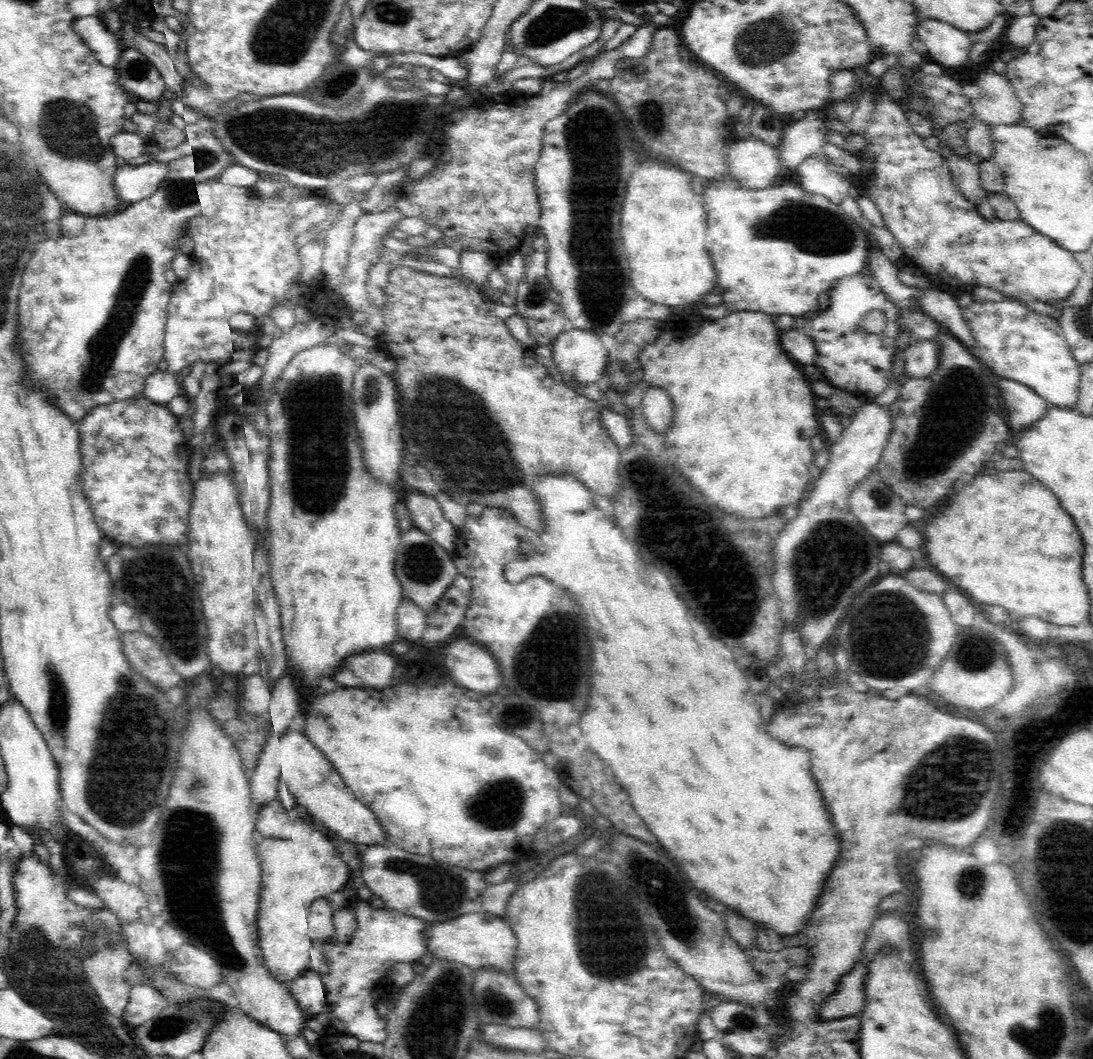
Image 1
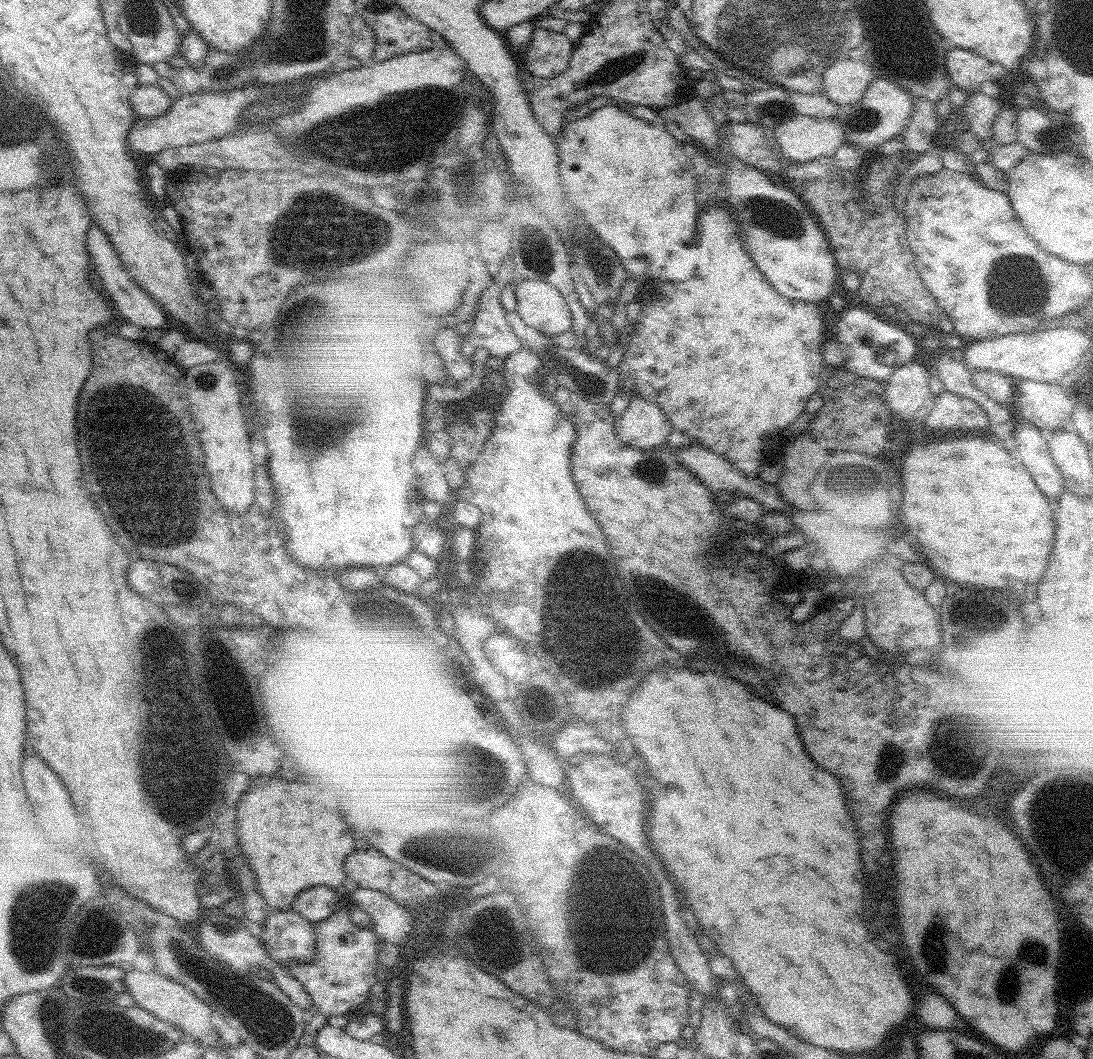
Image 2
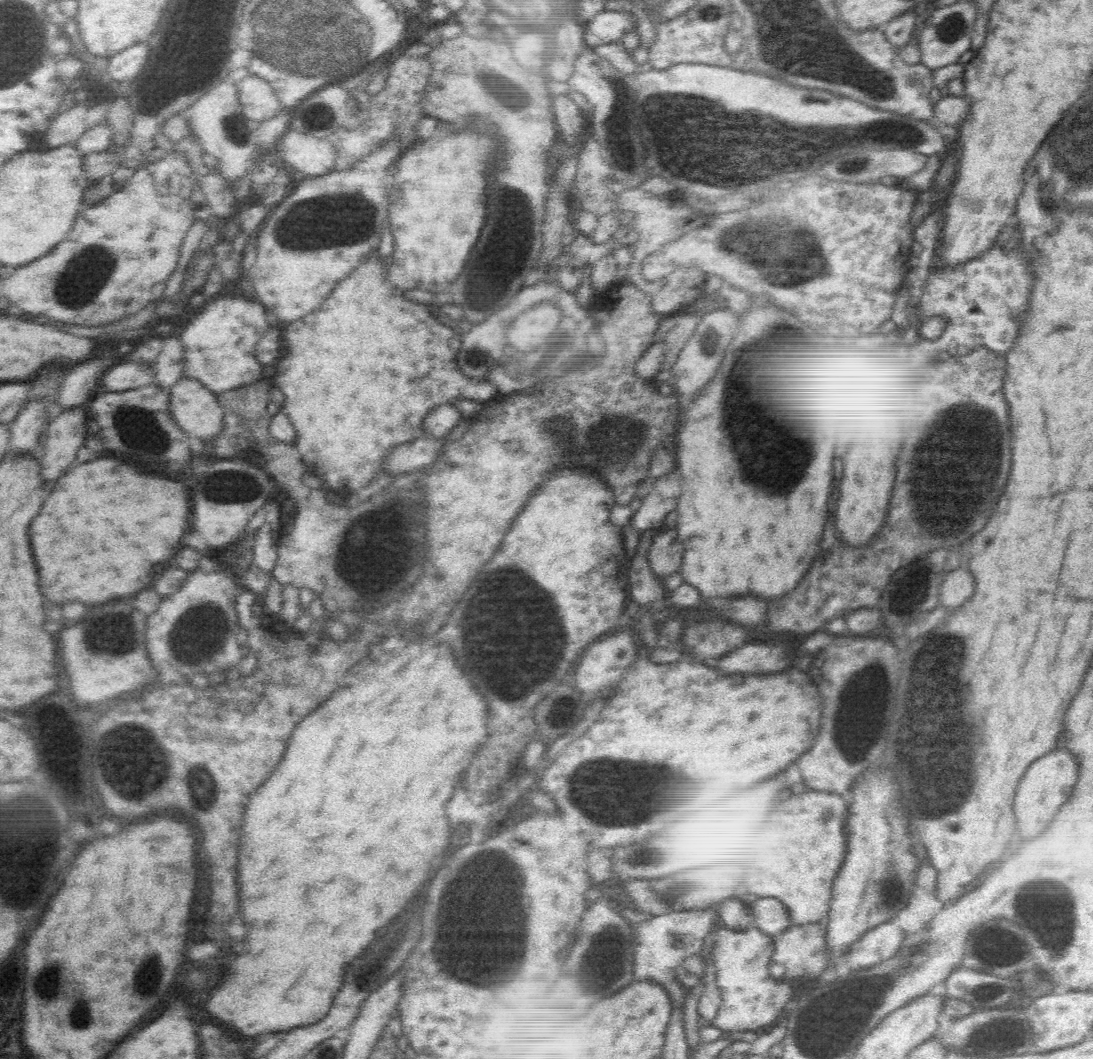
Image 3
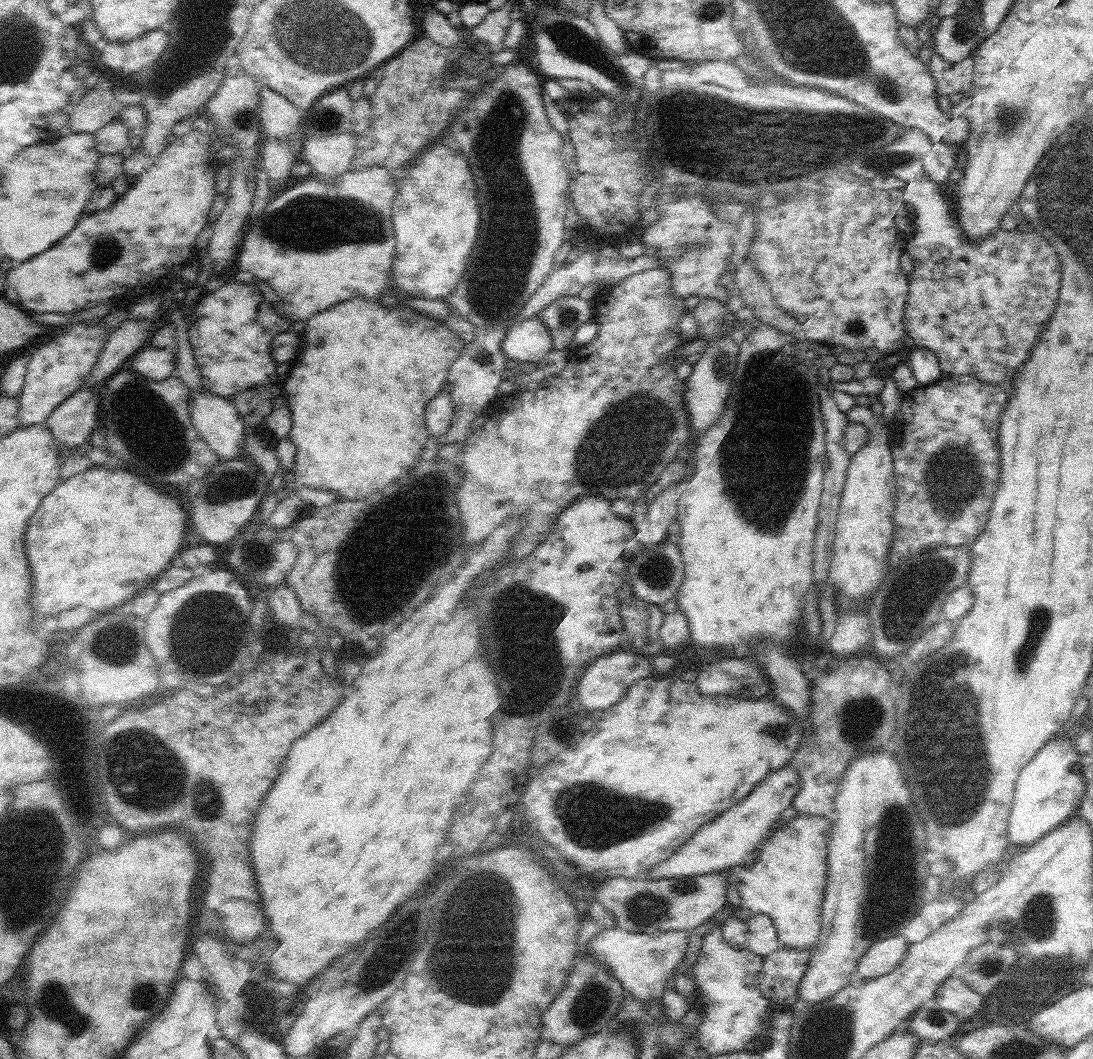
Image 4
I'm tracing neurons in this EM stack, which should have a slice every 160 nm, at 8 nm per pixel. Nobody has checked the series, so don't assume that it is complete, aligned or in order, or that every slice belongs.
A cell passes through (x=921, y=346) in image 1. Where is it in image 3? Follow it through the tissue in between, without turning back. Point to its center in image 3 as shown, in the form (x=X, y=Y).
(x=125, y=376)

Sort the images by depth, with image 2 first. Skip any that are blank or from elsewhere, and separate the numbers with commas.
2, 3, 4, 1

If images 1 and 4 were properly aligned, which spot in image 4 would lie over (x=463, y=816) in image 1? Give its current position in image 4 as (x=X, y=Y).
(x=619, y=840)

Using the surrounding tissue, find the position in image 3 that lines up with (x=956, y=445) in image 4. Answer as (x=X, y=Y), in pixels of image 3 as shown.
(x=963, y=436)

